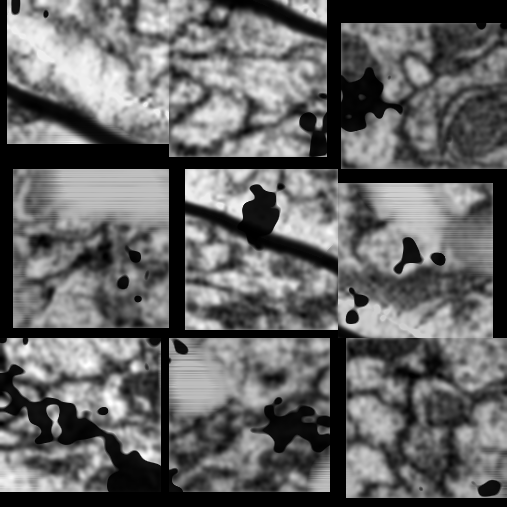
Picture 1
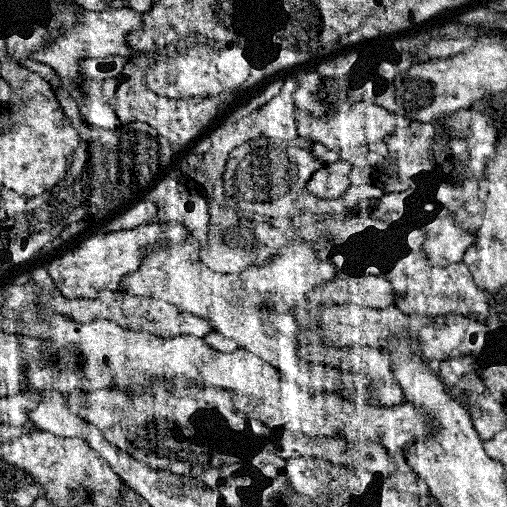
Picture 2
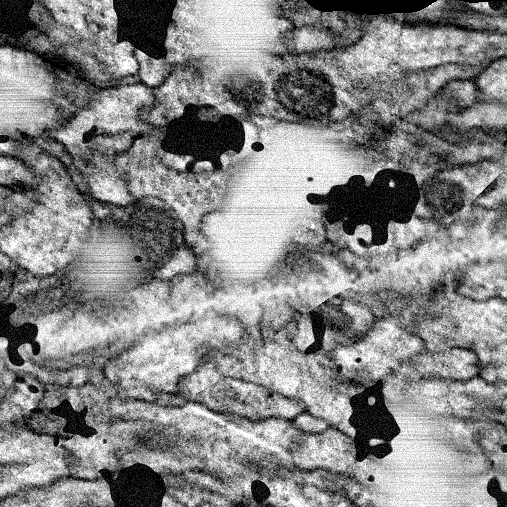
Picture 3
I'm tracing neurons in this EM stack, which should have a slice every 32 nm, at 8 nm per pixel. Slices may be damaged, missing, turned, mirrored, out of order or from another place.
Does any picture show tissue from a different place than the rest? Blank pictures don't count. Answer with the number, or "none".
none

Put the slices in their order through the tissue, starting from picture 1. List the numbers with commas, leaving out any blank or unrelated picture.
1, 3, 2

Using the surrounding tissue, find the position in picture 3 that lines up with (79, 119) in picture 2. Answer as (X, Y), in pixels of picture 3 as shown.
(91, 196)

